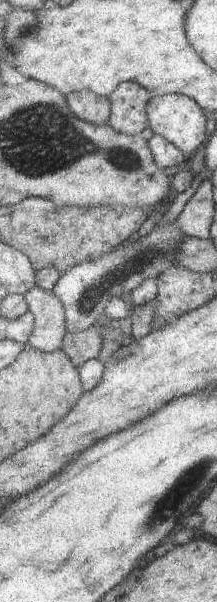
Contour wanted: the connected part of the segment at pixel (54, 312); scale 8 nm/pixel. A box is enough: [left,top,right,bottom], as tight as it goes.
[24,288,68,352]

